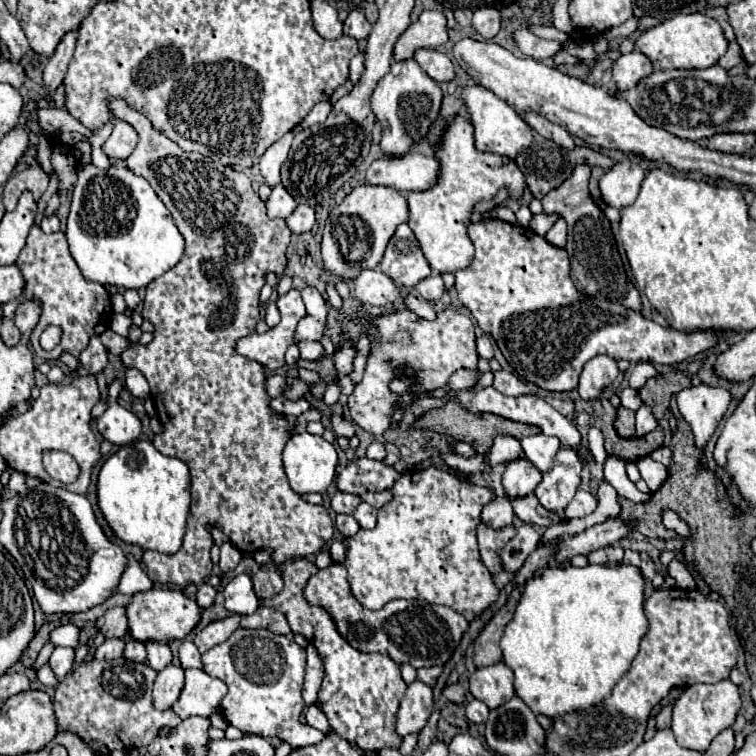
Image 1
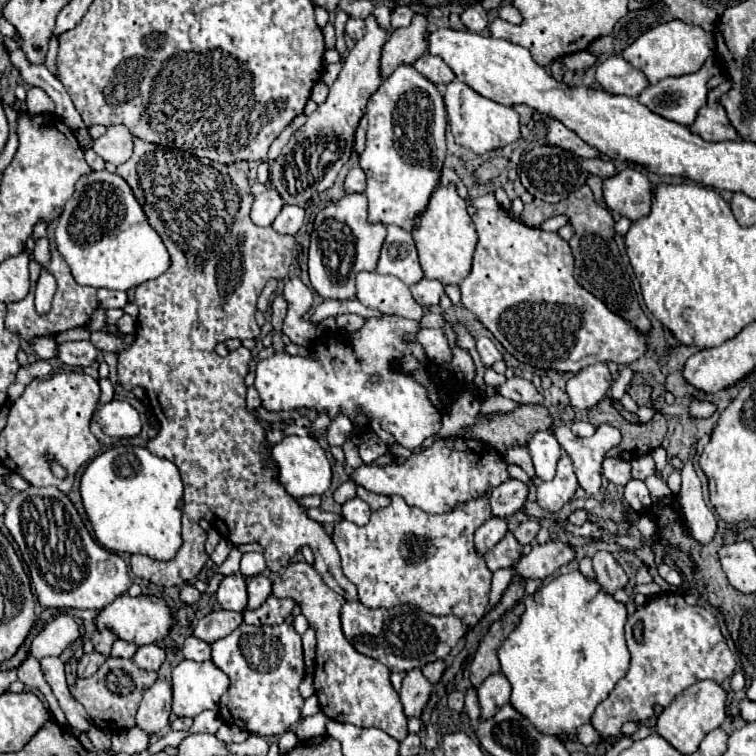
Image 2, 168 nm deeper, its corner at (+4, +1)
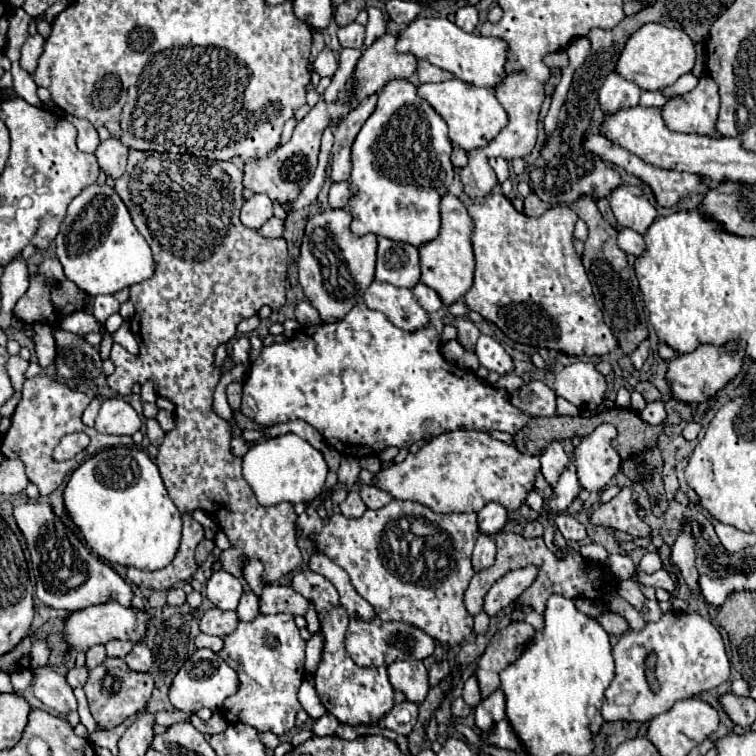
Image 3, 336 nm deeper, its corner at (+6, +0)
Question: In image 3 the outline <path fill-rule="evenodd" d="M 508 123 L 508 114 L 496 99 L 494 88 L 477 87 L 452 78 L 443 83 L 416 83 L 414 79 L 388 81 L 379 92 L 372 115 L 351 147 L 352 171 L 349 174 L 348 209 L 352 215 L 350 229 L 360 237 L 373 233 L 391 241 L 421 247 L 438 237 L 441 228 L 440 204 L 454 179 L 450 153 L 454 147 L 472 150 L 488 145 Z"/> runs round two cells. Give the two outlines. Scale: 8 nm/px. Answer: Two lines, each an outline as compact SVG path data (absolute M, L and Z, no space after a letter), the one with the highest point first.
M452 78L443 83L417 83L417 92L446 121L454 147L472 150L488 145L508 123L508 114L496 99L494 88L477 87Z
M388 81L379 92L372 115L362 125L351 147L352 171L347 180L350 196L345 208L352 215L352 233L360 237L372 232L378 237L408 243L417 248L436 239L441 228L441 200L448 192L455 174L450 161L453 148L446 121L419 97L416 81Z

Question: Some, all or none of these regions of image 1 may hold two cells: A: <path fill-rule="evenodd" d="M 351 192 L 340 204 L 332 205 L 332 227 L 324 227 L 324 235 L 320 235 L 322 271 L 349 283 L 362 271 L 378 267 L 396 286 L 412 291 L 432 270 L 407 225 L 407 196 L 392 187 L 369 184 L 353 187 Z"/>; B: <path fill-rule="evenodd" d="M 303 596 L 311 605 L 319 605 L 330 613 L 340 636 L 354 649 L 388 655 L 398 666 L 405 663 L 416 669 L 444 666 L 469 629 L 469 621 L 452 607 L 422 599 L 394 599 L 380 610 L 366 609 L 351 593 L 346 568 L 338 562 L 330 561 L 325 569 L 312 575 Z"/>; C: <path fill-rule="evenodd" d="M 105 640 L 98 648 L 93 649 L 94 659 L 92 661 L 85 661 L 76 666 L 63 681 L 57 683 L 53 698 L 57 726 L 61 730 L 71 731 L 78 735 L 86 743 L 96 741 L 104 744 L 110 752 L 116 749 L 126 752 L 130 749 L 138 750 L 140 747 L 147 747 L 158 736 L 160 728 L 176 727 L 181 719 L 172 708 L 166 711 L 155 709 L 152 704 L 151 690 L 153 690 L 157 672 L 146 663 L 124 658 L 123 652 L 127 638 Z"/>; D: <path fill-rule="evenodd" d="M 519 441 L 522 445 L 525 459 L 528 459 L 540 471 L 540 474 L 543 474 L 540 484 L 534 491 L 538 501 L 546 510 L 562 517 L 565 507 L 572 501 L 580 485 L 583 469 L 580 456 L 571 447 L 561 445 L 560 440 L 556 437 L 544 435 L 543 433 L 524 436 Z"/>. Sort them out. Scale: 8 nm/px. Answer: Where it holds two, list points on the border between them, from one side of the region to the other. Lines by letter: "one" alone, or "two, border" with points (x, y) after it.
A: two, border (406, 222), (402, 222), (391, 235), (378, 266)
B: one
C: two, border (122, 656), (109, 660), (94, 658)
D: two, border (561, 445), (553, 456), (550, 468), (543, 474)

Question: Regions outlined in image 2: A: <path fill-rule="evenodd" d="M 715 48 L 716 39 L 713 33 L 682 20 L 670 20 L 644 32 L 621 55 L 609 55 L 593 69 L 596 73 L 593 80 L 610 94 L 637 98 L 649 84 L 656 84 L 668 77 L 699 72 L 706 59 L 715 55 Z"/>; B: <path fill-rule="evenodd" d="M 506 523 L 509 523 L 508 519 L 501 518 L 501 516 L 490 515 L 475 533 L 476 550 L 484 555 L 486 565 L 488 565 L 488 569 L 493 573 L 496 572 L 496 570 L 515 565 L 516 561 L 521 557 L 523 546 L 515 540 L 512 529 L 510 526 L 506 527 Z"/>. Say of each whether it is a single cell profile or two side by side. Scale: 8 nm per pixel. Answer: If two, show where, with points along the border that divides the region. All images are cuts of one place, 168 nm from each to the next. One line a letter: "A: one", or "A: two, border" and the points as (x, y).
A: two, border (620, 55), (637, 67), (649, 83)
B: two, border (510, 528), (496, 543), (482, 554)

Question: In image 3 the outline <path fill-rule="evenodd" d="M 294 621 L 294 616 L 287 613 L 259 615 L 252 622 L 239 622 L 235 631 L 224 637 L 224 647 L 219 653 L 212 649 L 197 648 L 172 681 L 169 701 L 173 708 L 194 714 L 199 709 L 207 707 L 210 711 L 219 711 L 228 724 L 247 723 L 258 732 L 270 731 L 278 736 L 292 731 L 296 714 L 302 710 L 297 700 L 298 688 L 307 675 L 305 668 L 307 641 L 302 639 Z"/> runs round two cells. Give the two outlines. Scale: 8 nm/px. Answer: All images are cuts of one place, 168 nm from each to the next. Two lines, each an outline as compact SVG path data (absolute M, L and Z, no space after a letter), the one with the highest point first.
M287 613L259 615L252 622L239 622L235 631L224 637L224 647L219 651L220 657L236 670L240 680L237 693L227 697L219 710L228 724L247 723L258 732L270 731L278 736L294 729L296 714L302 710L297 700L298 688L307 675L305 668L307 641L302 639L294 621L294 616Z
M197 648L176 673L169 689L169 701L173 708L191 714L206 707L210 711L218 712L221 705L224 704L224 700L237 693L239 686L240 680L236 670L232 669L231 665L228 665L228 662L224 661L219 653L212 651L212 649Z

